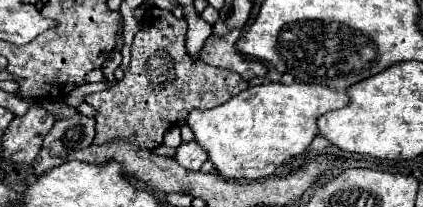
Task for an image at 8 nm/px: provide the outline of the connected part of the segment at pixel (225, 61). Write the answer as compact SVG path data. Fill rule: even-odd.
M237 27L237 29L227 31L223 37L207 39L207 43L203 45L203 51L201 51L201 59L207 65L231 69L231 71L239 73L245 81L251 81L253 77L267 75L265 63L255 61L255 59L249 61L245 55L241 55L235 49L235 41L241 37L241 33L243 33L243 27Z

